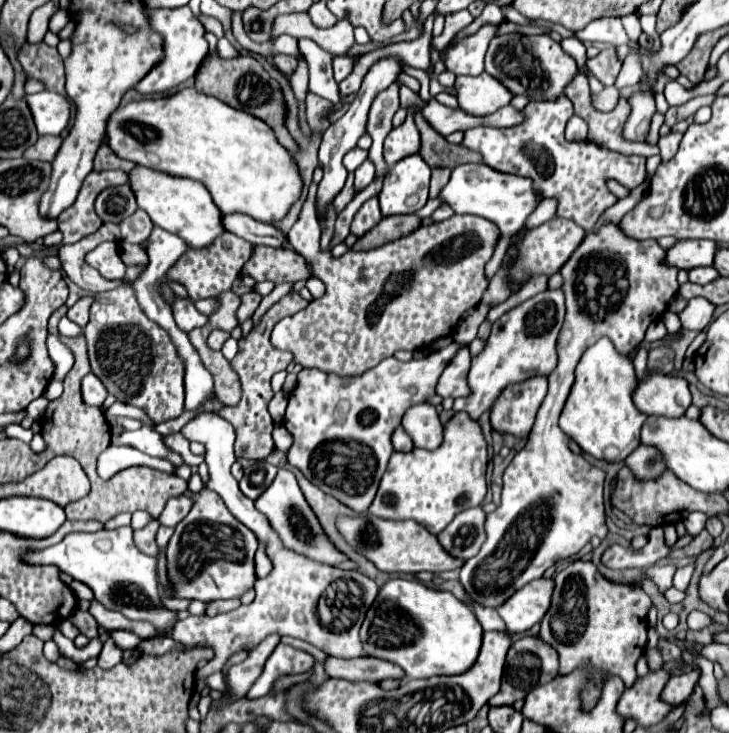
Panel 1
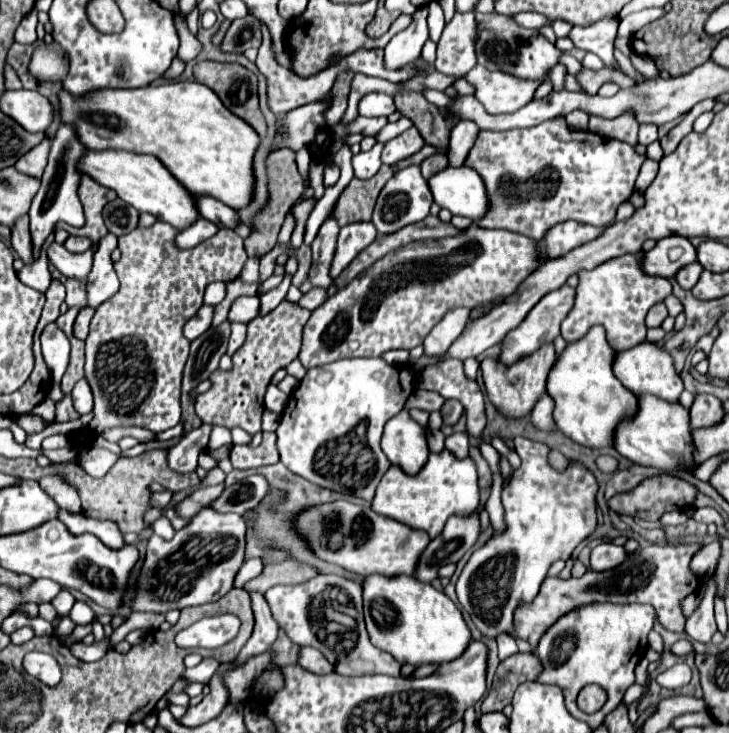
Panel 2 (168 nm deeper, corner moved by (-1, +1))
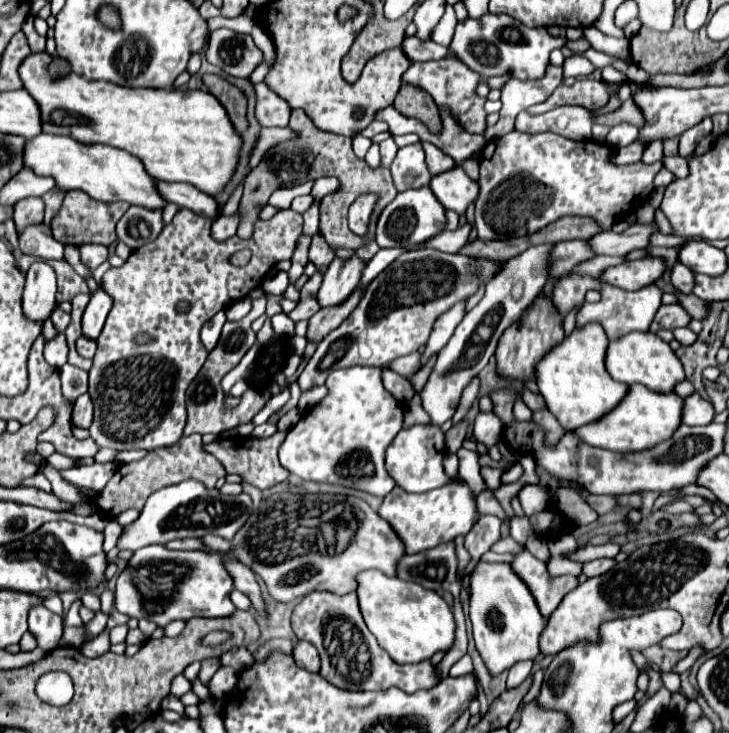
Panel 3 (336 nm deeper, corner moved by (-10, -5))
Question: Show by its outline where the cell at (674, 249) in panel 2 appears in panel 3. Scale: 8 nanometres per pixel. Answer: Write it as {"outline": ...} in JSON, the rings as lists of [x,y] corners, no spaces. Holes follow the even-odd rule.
{"outline":[[[642,258],[632,262],[622,262],[620,266],[612,266],[600,274],[602,282],[610,286],[618,286],[622,290],[640,290],[652,284],[664,272],[666,262],[662,258]]]}

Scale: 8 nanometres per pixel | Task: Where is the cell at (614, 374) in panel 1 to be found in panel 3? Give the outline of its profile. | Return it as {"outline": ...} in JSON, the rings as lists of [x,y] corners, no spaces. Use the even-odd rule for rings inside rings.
{"outline":[[[588,324],[574,328],[564,342],[556,344],[538,364],[536,364],[536,384],[556,420],[566,430],[576,430],[592,420],[610,412],[628,392],[626,384],[612,380],[604,368],[604,356],[608,348],[606,332],[600,324]]]}

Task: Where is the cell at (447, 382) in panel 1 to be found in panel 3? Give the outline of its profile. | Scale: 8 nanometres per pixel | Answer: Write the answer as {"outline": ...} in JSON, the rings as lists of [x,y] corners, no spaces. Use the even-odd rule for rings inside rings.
{"outline":[[[528,550],[516,554],[512,570],[516,570],[516,574],[520,574],[520,580],[526,582],[526,586],[532,590],[532,596],[536,598],[538,610],[544,616],[544,620],[548,620],[552,610],[556,610],[560,598],[564,598],[564,594],[568,594],[580,584],[576,576],[550,578],[546,564],[534,558]]]}

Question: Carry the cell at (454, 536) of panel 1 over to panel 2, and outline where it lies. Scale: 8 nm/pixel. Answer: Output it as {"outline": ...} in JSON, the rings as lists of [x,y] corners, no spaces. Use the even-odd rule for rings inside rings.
{"outline":[[[477,512],[465,516],[451,516],[445,530],[429,542],[421,554],[415,578],[421,582],[431,582],[437,578],[437,570],[443,564],[459,562],[477,542],[481,532],[481,520]]]}

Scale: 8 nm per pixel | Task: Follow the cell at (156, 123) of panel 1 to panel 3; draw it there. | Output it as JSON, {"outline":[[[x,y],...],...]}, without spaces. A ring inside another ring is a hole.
{"outline":[[[28,54],[18,68],[24,90],[40,106],[42,132],[72,136],[84,144],[108,144],[144,162],[144,170],[156,180],[186,182],[214,196],[230,180],[240,136],[232,128],[226,110],[204,90],[154,90],[126,88],[104,80],[84,80],[70,72],[58,80],[48,74],[52,56]]]}

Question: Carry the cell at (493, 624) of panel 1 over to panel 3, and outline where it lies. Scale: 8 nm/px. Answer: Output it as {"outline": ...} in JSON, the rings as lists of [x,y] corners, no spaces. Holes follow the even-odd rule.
{"outline":[[[518,662],[516,666],[512,666],[512,670],[508,670],[508,688],[516,688],[518,684],[522,684],[528,674],[530,674],[532,662]]]}

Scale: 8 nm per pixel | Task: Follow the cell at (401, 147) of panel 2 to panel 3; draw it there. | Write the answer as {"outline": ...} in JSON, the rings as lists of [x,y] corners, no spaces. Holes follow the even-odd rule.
{"outline":[[[412,144],[404,146],[398,150],[392,166],[390,166],[394,186],[398,192],[410,190],[410,188],[420,188],[430,182],[430,172],[424,162],[424,150],[422,144]]]}

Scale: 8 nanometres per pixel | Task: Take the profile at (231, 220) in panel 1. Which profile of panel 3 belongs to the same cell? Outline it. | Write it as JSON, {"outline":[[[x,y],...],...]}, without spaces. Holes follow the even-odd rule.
{"outline":[[[156,180],[156,188],[160,188],[160,194],[164,194],[164,198],[168,198],[168,202],[178,204],[180,208],[188,208],[188,210],[192,210],[200,216],[208,216],[208,218],[218,216],[216,200],[212,196],[196,190],[194,186]]]}

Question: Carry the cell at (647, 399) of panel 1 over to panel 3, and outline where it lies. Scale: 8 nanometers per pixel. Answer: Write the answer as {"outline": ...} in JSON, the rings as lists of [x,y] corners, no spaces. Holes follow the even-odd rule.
{"outline":[[[632,332],[624,338],[616,338],[616,342],[610,342],[606,350],[606,370],[618,382],[624,382],[628,386],[638,382],[656,392],[672,392],[674,384],[684,380],[680,360],[672,352],[672,348],[652,332]]]}

